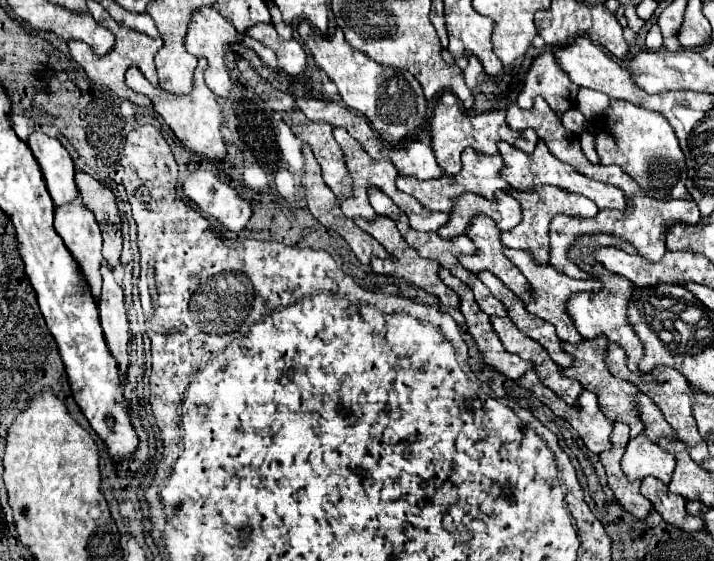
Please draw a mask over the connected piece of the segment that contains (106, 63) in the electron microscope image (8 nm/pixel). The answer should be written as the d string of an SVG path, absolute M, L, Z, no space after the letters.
M88 1L88 11L90 15L96 19L96 23L100 23L102 27L110 29L114 35L116 35L116 45L114 45L114 51L104 55L104 57L96 57L90 47L86 43L80 43L80 41L68 41L68 47L70 47L70 55L72 59L86 71L86 75L96 83L96 85L104 85L108 87L110 91L114 91L120 99L128 99L132 101L134 105L140 105L140 107L148 107L152 109L152 101L140 93L134 93L130 87L126 87L124 83L124 71L128 70L128 67L136 65L142 75L152 83L152 85L158 85L158 73L156 73L156 67L154 67L154 55L160 51L162 47L162 39L148 39L148 35L140 35L138 31L130 31L128 27L124 25L118 25L110 15L108 11L104 11L104 7L100 7L100 3L92 3Z

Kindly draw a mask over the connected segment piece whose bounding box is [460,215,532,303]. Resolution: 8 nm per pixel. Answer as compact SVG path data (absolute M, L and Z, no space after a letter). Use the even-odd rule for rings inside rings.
M478 215L472 221L472 229L466 231L466 235L476 243L478 253L476 255L460 255L460 263L476 275L480 271L494 273L504 285L508 285L508 289L512 293L516 293L524 303L530 303L532 301L530 283L518 271L518 267L502 253L504 251L504 245L500 241L502 233L496 227L496 223L486 215Z

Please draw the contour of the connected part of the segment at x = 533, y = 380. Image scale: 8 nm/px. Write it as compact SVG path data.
M534 369L526 371L516 383L520 383L520 385L526 387L526 389L530 389L530 391L532 391L546 407L550 407L558 417L564 417L564 419L578 431L578 435L582 437L582 441L586 443L586 447L588 447L592 453L602 453L602 451L608 451L608 449L612 447L612 443L610 443L610 433L612 433L612 427L614 427L614 421L610 421L610 419L602 413L602 409L600 409L600 405L598 405L598 399L596 399L596 395L592 395L592 391L582 391L580 397L578 397L578 401L576 401L576 405L568 405L568 403L564 403L564 399L560 399L552 389L544 387L544 383L540 381L540 377L538 377L538 373L536 373Z

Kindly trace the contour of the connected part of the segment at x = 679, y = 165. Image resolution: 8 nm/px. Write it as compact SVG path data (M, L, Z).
M614 99L604 117L608 119L598 119L598 123L588 125L588 131L596 133L596 153L602 165L622 167L622 171L642 187L642 191L656 199L690 199L684 185L684 155L672 127L660 113Z

